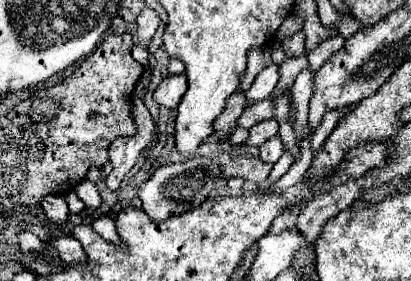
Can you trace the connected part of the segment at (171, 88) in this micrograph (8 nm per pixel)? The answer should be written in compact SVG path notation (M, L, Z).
M184 74L168 76L158 84L152 98L158 106L164 106L164 108L172 110L172 108L178 108L184 92L186 92L186 76Z

